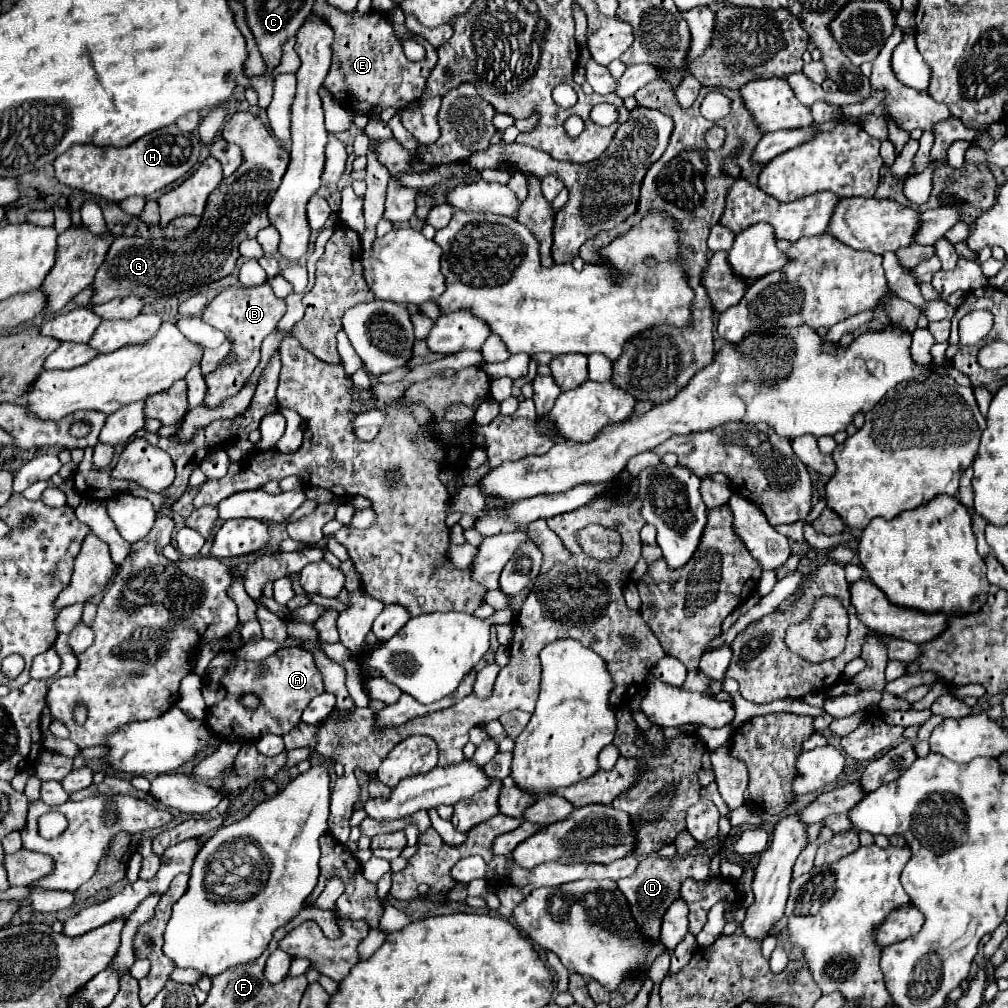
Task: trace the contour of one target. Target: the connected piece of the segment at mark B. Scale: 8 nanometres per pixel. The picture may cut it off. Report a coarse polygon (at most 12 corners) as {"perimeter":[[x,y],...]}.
{"perimeter":[[269,283],[221,291],[203,321],[231,339],[205,407],[233,397],[287,305]]}

